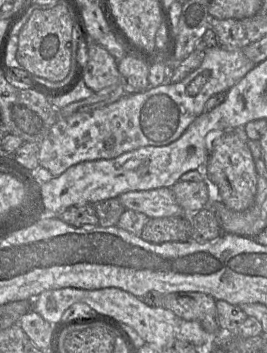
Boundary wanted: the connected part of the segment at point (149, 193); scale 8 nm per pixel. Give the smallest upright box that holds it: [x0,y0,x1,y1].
[118,187,184,218]

